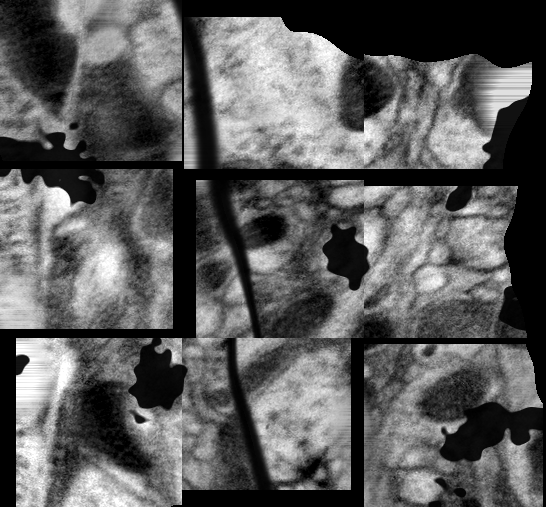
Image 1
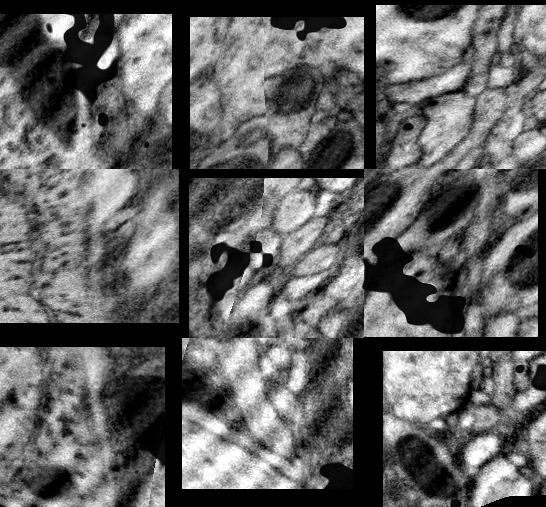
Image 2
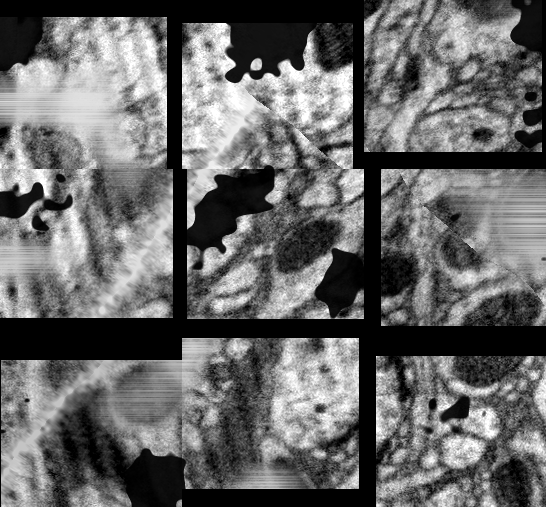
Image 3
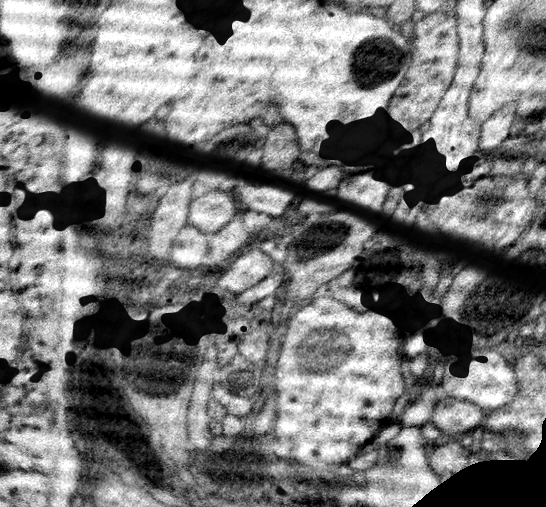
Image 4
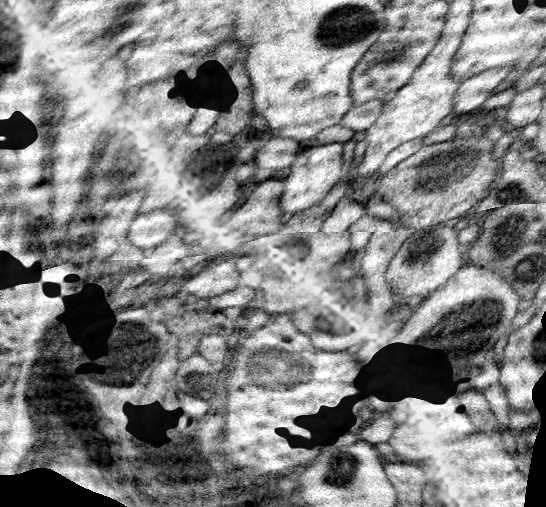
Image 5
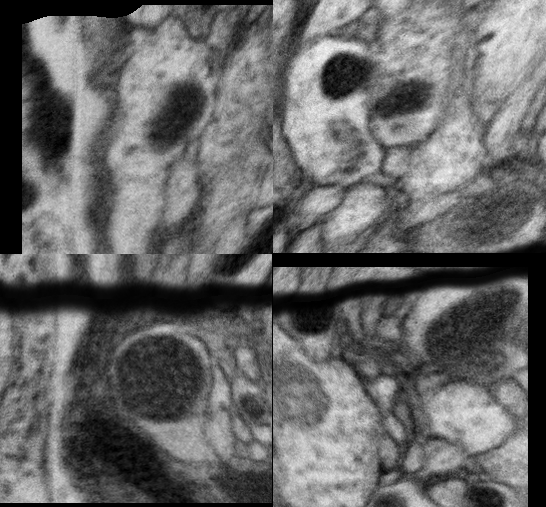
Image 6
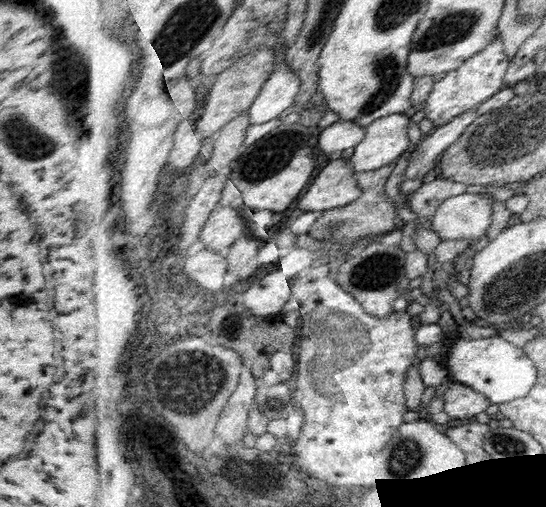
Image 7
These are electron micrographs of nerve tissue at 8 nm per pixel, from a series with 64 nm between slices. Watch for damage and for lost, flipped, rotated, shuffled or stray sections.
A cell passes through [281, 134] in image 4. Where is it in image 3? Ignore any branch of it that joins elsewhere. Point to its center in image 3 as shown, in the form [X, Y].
[280, 157]

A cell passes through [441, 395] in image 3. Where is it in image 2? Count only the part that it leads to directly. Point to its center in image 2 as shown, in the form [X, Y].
[501, 329]

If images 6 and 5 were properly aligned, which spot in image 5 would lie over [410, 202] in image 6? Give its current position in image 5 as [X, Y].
[364, 156]

